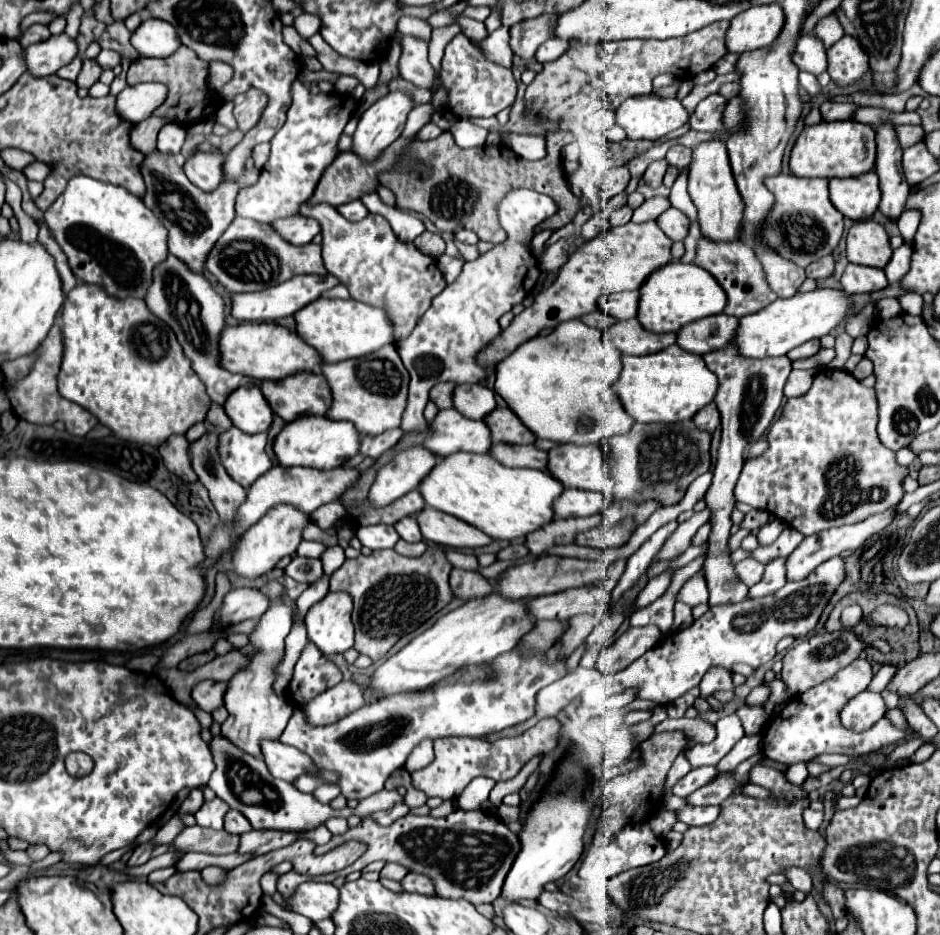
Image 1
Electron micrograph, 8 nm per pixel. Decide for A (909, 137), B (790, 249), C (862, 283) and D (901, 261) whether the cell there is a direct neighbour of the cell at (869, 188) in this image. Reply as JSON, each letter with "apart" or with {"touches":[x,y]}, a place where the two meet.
{"A":"apart","B":{"touches":[833,201]},"C":"apart","D":"apart"}

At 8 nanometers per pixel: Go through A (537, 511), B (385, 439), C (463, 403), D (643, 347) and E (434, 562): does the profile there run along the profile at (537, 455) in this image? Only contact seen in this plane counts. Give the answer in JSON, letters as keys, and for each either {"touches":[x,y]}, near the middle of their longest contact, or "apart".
{"A":{"touches":[516,467]},"B":"apart","C":"apart","D":"apart","E":"apart"}

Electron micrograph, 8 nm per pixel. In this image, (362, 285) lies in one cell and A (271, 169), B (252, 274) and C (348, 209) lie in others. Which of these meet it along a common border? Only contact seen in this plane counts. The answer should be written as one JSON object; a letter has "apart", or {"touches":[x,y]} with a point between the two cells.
{"A":{"touches":[300,204]},"B":{"touches":[322,259]},"C":{"touches":[347,219]}}

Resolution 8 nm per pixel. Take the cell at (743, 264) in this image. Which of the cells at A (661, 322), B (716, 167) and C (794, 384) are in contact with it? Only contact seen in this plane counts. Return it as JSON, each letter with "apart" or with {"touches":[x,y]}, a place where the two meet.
{"A":{"touches":[716,281]},"B":{"touches":[719,240]},"C":"apart"}

